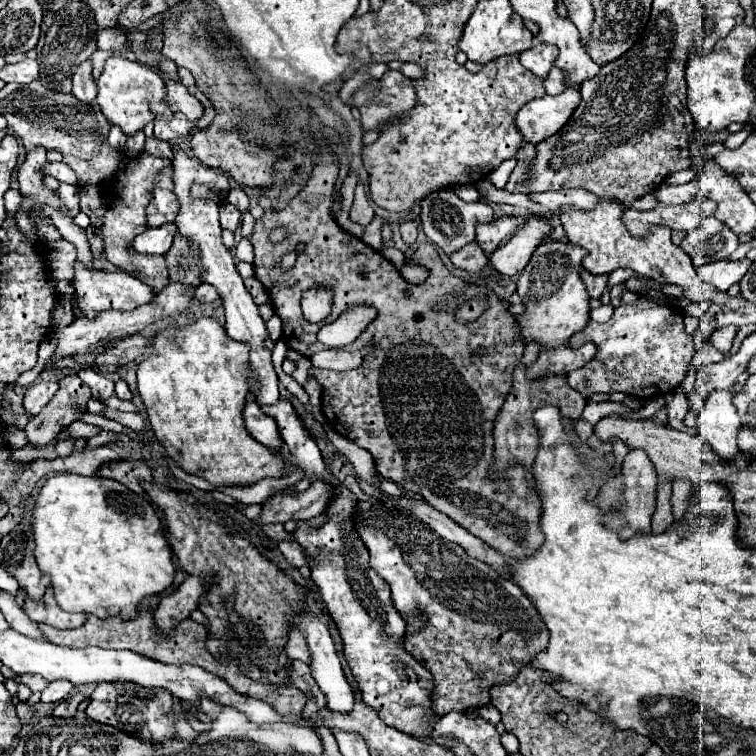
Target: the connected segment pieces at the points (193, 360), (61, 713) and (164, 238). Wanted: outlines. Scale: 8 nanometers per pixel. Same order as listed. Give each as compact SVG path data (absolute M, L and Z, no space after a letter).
M202 317L200 321L194 321L182 329L170 327L162 331L158 337L154 337L150 347L154 353L138 367L138 391L148 411L156 439L164 445L168 457L182 471L198 475L214 487L246 487L266 477L284 477L286 461L272 449L254 441L254 437L250 437L250 433L244 429L242 411L246 405L246 395L250 393L250 347L246 343L236 343L230 339L216 319Z
M82 693L72 695L70 699L62 701L62 703L52 711L52 715L54 715L54 717L58 717L58 719L72 719L72 717L76 715L76 709L78 709L78 705L80 705L80 701L82 701L82 699L84 699L84 695L82 695Z
M164 225L164 227L150 227L144 233L140 233L134 239L134 251L138 253L150 253L150 255L164 255L172 239L176 235L176 225Z

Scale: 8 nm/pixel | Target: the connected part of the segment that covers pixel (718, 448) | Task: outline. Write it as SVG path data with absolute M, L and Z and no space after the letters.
M732 389L710 393L706 409L700 413L698 431L724 461L732 461L738 455L736 439L740 427L742 423L732 403Z

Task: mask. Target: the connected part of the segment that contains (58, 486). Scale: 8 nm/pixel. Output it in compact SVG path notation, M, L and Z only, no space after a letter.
M72 473L52 475L36 499L34 541L36 563L42 573L50 575L56 601L68 613L88 613L100 619L118 615L122 621L130 621L138 617L138 607L148 597L164 593L174 583L176 567L172 563L172 549L164 537L162 521L154 505L112 479Z

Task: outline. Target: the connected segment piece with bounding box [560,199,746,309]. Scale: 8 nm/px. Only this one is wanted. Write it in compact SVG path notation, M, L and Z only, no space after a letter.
M600 199L598 205L592 211L564 211L562 213L562 225L566 231L566 237L570 245L582 247L588 251L588 255L582 259L582 267L592 273L592 275L608 275L616 269L632 269L638 275L652 277L658 283L672 283L684 289L684 299L688 301L710 301L718 307L728 307L728 309L740 309L746 305L746 299L736 295L730 297L726 291L718 291L716 287L704 283L692 259L670 241L670 229L666 227L654 227L650 237L634 239L626 225L622 223L622 207L614 199Z

